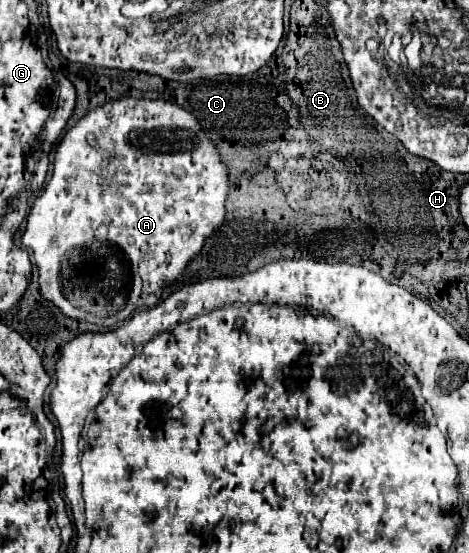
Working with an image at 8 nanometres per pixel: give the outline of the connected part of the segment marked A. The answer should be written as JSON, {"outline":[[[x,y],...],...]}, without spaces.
{"outline":[[[125,96],[89,110],[81,118],[81,122],[77,122],[71,130],[65,132],[63,140],[59,142],[55,152],[53,178],[43,188],[43,194],[37,196],[33,206],[29,208],[27,226],[21,236],[23,248],[33,250],[33,258],[39,274],[39,294],[51,304],[55,304],[67,318],[85,320],[105,328],[115,328],[117,324],[129,320],[139,308],[153,308],[159,302],[163,288],[171,286],[185,272],[185,268],[201,252],[205,238],[209,238],[223,224],[227,194],[229,194],[229,170],[221,162],[219,148],[203,130],[199,120],[185,108],[171,104],[167,100],[147,100],[147,98],[137,100],[133,96]]]}

